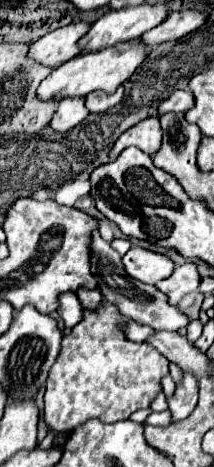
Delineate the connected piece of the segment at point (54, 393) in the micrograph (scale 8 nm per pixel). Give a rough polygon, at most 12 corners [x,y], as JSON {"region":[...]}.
{"region":[[102,301],[62,341],[44,421],[72,431],[148,409],[170,361]]}

